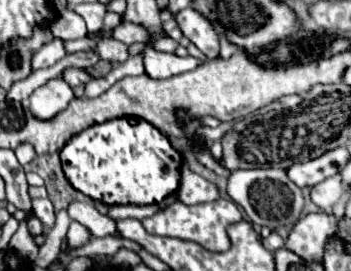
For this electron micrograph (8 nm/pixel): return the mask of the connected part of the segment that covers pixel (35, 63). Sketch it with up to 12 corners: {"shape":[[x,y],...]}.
{"shape":[[54,37],[32,59],[32,69],[64,59],[64,41]]}

